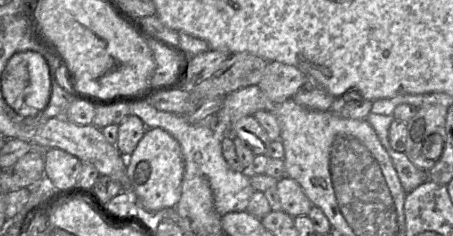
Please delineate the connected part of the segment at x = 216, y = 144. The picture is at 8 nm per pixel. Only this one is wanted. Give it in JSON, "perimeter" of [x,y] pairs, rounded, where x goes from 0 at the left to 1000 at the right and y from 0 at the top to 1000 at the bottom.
{"perimeter":[[[296,424],[278,441],[287,479],[305,492],[325,542],[353,538],[395,602],[408,716],[424,716],[424,729],[444,729],[455,746],[470,818],[475,886],[486,915],[508,898],[543,894],[563,801],[552,775],[543,712],[539,729],[523,729],[499,686],[490,648],[490,581],[477,555],[455,534],[422,525],[400,487],[349,466],[320,424]]]}

